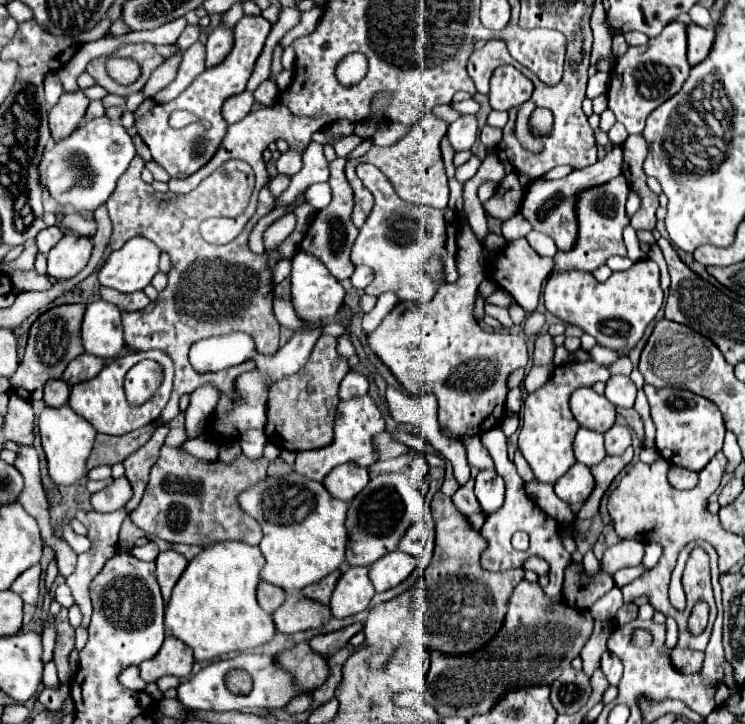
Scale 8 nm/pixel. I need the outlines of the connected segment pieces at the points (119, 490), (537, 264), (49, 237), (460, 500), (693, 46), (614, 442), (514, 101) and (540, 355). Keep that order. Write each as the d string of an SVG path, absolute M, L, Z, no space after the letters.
M126 476L114 478L104 490L94 492L90 496L92 508L98 512L110 512L110 510L118 510L122 506L126 506L126 502L132 498L132 486L128 482Z
M518 238L518 240L512 240L506 244L506 248L500 250L500 254L496 256L496 260L486 268L488 276L504 290L499 290L493 293L491 296L485 299L485 302L496 304L500 306L500 298L502 294L500 292L510 292L516 302L528 312L532 314L538 306L538 296L540 296L540 288L542 288L542 282L550 276L552 272L552 258L544 258L544 256L538 256L536 250L526 242L526 238Z
M60 226L44 228L44 230L40 230L38 236L36 236L36 246L38 246L38 250L40 250L42 254L48 254L48 250L50 250L62 236L64 236L64 232L62 232Z
M470 478L464 486L458 488L458 492L452 496L454 504L458 506L458 510L468 516L472 512L480 512L480 506L478 506L478 500L474 496L474 478Z
M688 26L688 62L690 66L700 64L706 54L710 54L714 46L714 30L712 28L700 28L700 26Z
M614 424L606 434L606 452L610 456L624 454L624 450L630 446L630 428L622 424Z
M500 66L490 78L490 106L492 110L510 110L524 104L532 96L532 82L514 66Z
M538 334L536 348L532 354L534 366L548 366L554 364L554 342L550 334Z

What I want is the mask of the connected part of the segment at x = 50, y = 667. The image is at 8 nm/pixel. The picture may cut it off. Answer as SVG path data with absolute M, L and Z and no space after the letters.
M54 662L46 663L44 665L43 685L48 688L58 688L60 684Z

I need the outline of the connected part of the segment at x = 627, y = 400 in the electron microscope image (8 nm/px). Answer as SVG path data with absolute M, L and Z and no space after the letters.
M610 376L606 382L604 396L614 404L622 408L632 408L636 400L636 386L628 376Z

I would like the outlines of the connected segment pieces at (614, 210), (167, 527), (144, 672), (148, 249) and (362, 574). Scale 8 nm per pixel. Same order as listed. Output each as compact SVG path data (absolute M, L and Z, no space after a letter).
M618 176L614 178L614 182L598 186L596 190L586 190L586 194L578 198L578 246L574 246L570 254L556 252L554 272L564 270L594 272L598 266L606 264L610 256L626 256L626 246L622 240L622 230L630 222L624 210L626 198L628 198L628 182L624 176Z
M162 446L158 462L150 470L146 492L130 518L146 534L154 534L174 544L198 544L206 548L218 542L236 540L256 546L262 540L262 528L240 508L238 496L240 492L256 486L258 480L262 482L266 478L266 468L266 458L248 460L242 454L242 458L232 464L224 464L220 460L202 462L178 448Z
M168 636L162 644L162 650L154 658L140 664L140 676L146 682L156 682L168 674L182 678L192 672L192 664L192 650L184 642Z
M142 236L130 238L120 250L114 250L98 272L102 286L118 292L144 290L158 272L160 248Z
M350 566L338 580L336 584L336 590L330 598L330 610L332 610L332 616L334 618L348 618L348 616L354 616L362 610L368 608L372 596L376 594L370 578L368 578L368 568L362 568L362 566Z

